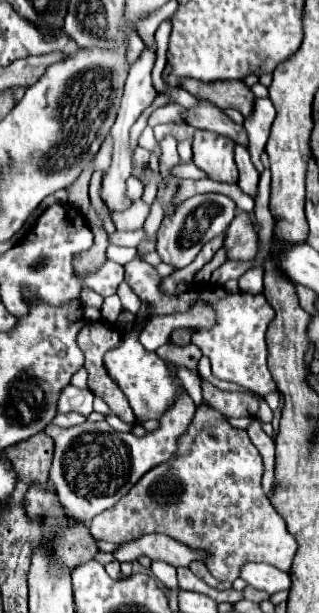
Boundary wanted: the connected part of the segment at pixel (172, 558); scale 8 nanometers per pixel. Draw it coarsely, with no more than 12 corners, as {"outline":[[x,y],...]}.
{"outline":[[146,535],[114,551],[118,561],[140,555],[188,567],[202,553],[164,535]]}

